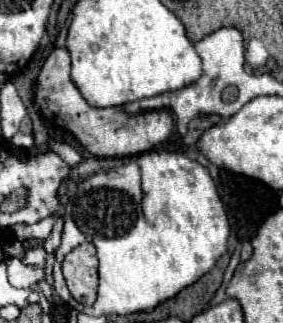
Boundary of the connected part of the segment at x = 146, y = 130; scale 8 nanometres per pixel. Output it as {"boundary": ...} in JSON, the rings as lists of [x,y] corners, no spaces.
{"boundary":[[[53,48],[51,54],[47,56],[45,64],[41,66],[41,72],[37,76],[37,88],[35,88],[35,104],[39,106],[41,114],[51,120],[55,120],[55,124],[63,126],[65,130],[69,130],[71,134],[75,134],[75,138],[85,146],[85,150],[93,156],[135,156],[141,152],[151,150],[153,146],[165,142],[173,130],[173,118],[167,110],[149,110],[149,112],[139,112],[139,114],[127,114],[117,106],[111,108],[93,108],[85,102],[85,98],[81,96],[81,92],[75,88],[75,84],[69,78],[69,70],[71,70],[71,60],[69,60],[69,52],[65,48]]]}

